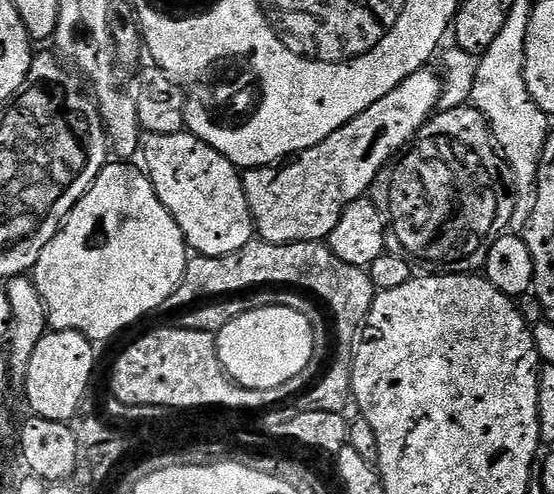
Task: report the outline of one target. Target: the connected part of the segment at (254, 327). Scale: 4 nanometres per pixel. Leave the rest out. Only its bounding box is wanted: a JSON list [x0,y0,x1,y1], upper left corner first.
[215,307,315,389]

